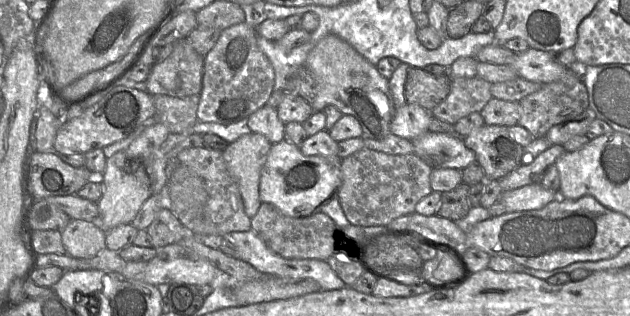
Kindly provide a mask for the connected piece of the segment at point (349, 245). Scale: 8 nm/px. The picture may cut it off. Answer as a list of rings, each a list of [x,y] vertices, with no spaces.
[[[261,203],[254,217],[251,218],[251,230],[277,255],[287,259],[318,259],[326,261],[337,252],[356,256],[355,248],[359,242],[337,231],[336,223],[326,214],[317,212],[307,217],[290,217],[283,214],[270,203]]]

